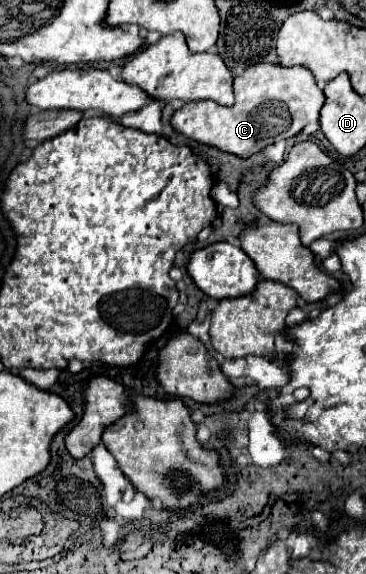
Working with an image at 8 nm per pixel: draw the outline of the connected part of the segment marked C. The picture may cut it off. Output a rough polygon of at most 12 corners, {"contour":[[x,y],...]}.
{"contour":[[255,64],[231,108],[187,102],[173,128],[249,158],[319,122],[307,66]]}

